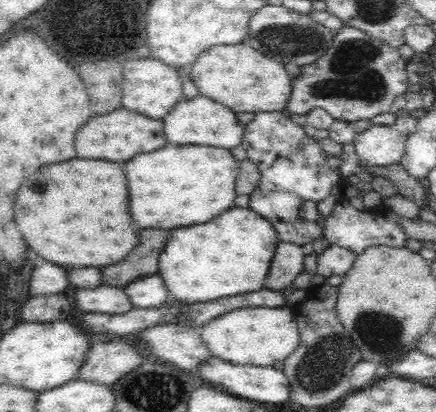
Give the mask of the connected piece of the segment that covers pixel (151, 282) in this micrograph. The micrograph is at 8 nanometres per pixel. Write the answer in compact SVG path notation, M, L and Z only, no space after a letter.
M159 273L139 277L127 283L123 290L134 308L158 308L168 302L168 288Z

